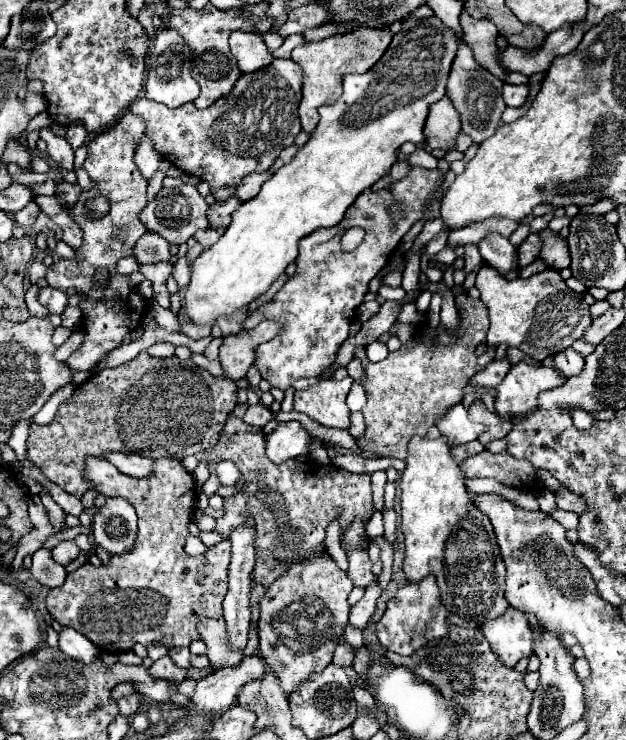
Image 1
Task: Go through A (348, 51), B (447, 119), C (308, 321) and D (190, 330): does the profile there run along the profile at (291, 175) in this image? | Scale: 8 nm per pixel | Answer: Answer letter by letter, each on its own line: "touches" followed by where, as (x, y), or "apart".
A: touches (342, 84)
B: touches (427, 116)
C: touches (329, 226)
D: touches (200, 324)

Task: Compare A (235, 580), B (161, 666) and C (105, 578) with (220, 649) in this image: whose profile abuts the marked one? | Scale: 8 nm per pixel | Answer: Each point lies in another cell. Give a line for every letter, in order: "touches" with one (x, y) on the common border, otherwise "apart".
A: touches (227, 637)
B: apart
C: touches (202, 619)

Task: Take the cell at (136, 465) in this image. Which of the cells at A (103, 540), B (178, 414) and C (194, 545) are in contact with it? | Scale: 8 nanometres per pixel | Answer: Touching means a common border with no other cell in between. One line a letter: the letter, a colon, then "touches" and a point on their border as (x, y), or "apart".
A: apart
B: touches (127, 453)
C: apart

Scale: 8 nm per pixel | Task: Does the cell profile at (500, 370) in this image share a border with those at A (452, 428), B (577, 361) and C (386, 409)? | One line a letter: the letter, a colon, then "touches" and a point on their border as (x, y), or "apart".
A: apart
B: apart
C: touches (481, 370)

